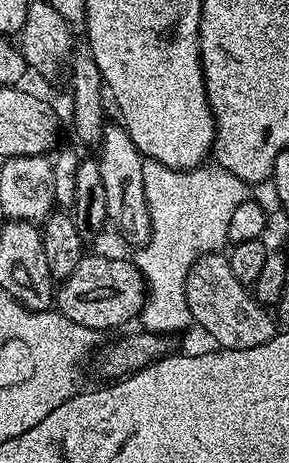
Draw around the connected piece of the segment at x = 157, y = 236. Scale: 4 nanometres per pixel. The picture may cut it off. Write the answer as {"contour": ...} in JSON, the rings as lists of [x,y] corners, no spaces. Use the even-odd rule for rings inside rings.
{"contour":[[[145,158],[142,167],[142,185],[145,190],[147,210],[150,213],[151,237],[148,240],[148,243],[137,248],[137,251],[135,252],[137,255],[134,255],[135,265],[141,272],[141,275],[143,275],[147,289],[146,300],[140,314],[140,322],[142,321],[143,325],[141,326],[147,332],[159,333],[161,335],[173,335],[172,333],[176,331],[182,331],[188,325],[190,327],[191,323],[193,322],[190,309],[188,307],[188,302],[186,302],[185,278],[187,277],[187,273],[191,265],[193,265],[195,261],[198,260],[202,255],[217,252],[227,244],[227,231],[230,225],[230,214],[234,211],[235,207],[237,207],[238,203],[242,203],[246,200],[246,193],[244,193],[244,189],[246,189],[246,183],[238,179],[237,176],[234,176],[232,172],[228,172],[217,165],[204,165],[198,169],[192,170],[179,170],[166,167],[165,164],[158,163],[157,160]]]}

